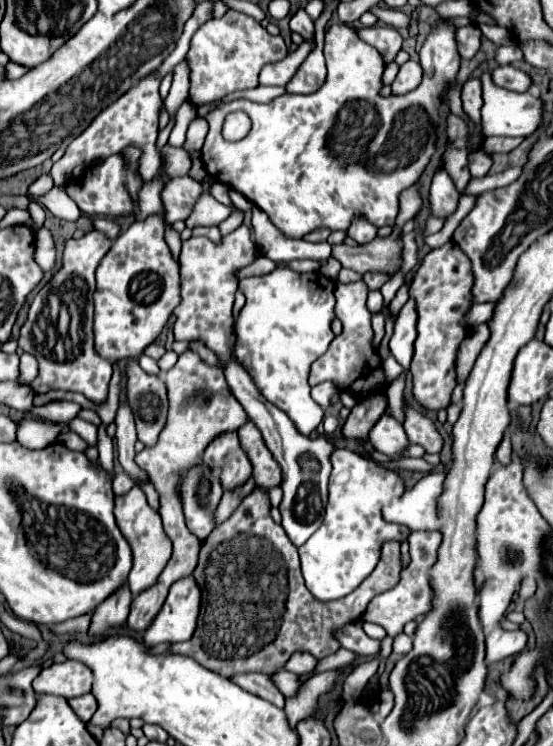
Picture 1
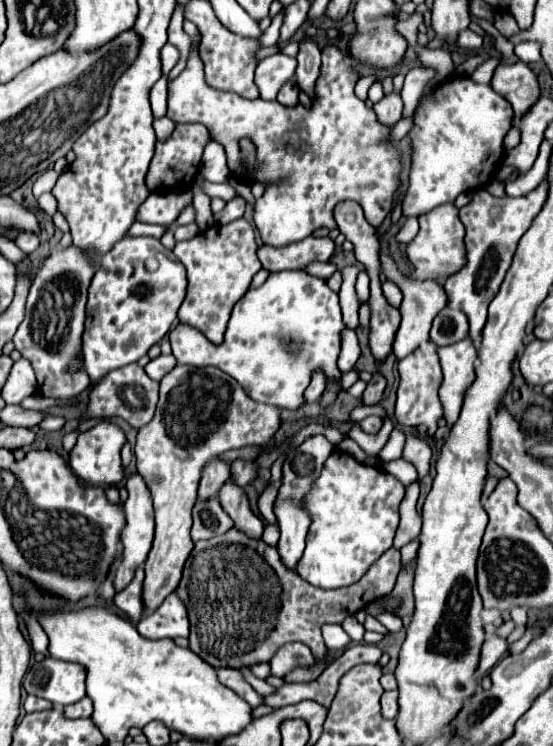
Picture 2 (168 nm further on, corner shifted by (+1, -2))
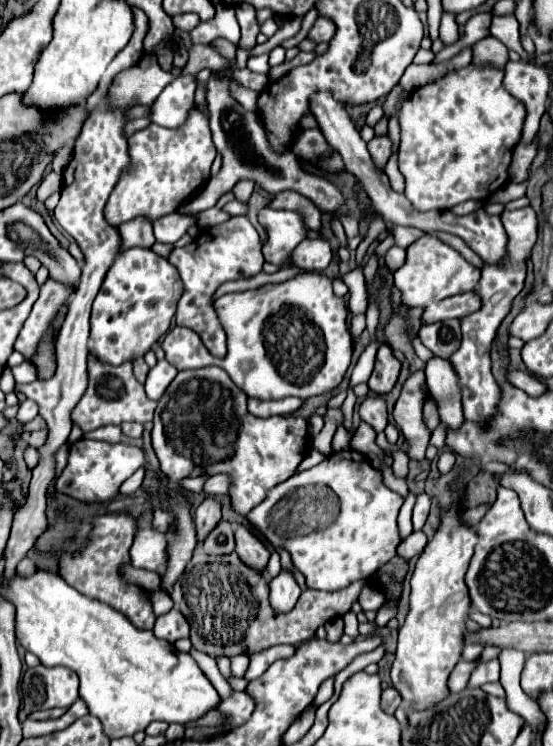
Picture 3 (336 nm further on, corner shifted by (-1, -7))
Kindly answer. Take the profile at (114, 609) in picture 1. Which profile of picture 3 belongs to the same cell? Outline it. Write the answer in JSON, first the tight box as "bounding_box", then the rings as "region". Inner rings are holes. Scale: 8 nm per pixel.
{"bounding_box":[131,512,167,576],"region":[[[151,512],[139,516],[139,532],[131,546],[131,564],[135,568],[145,568],[163,576],[167,568],[167,550],[167,536],[157,534],[151,528]]]}

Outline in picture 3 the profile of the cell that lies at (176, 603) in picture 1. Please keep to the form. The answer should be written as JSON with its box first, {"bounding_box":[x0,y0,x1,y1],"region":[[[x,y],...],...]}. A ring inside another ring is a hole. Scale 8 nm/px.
{"bounding_box":[153,608,189,642],"region":[[[173,608],[171,612],[157,618],[153,632],[155,632],[157,638],[175,642],[179,638],[189,638],[189,622],[179,610]]]}

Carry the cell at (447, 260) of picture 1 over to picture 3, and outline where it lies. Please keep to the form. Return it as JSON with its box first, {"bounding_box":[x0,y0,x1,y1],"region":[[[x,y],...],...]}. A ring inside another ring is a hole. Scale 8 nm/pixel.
{"bounding_box":[393,372,429,460],"region":[[[413,372],[407,378],[393,410],[395,424],[399,432],[405,436],[405,444],[409,444],[407,456],[411,460],[423,460],[425,448],[429,446],[429,432],[421,420],[421,408],[427,398],[423,390],[423,382],[425,382],[425,374]]]}

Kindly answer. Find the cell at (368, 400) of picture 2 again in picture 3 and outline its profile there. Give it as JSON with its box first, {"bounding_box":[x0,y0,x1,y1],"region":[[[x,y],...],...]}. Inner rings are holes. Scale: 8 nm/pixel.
{"bounding_box":[369,344,401,394],"region":[[[381,344],[377,358],[375,358],[375,370],[369,378],[369,388],[375,394],[391,392],[391,388],[395,386],[395,382],[399,378],[399,370],[401,370],[401,362],[393,356],[393,352],[387,344]]]}

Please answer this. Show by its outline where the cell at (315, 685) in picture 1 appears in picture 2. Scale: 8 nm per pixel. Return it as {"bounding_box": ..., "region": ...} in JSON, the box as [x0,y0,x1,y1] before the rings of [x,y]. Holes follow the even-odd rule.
{"bounding_box":[241,669,277,695],"region":[[[241,669],[241,673],[245,675],[245,679],[251,683],[251,687],[257,691],[257,693],[261,693],[261,695],[275,695],[277,693],[277,689],[275,687],[271,687],[267,681],[261,681],[261,679],[257,679],[257,677],[253,677],[253,673],[249,673],[249,669]]]}

